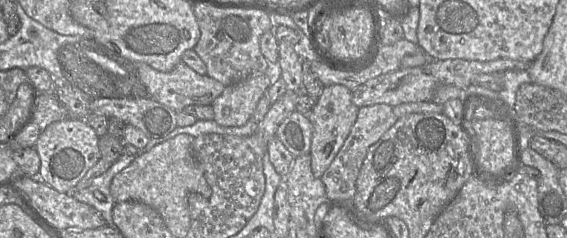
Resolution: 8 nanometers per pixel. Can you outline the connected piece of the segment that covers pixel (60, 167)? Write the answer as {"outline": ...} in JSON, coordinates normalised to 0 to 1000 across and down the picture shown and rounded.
{"outline":[[[115,496],[88,517],[60,622],[71,660],[67,748],[108,811],[125,815],[136,765],[178,664],[175,576],[150,500]]]}

